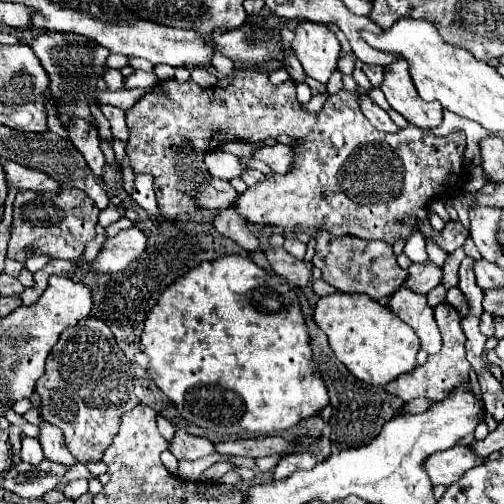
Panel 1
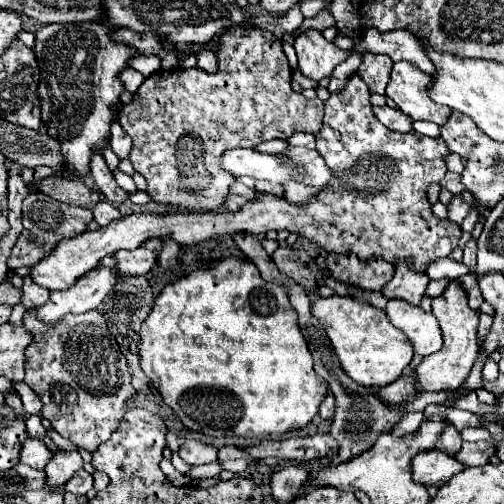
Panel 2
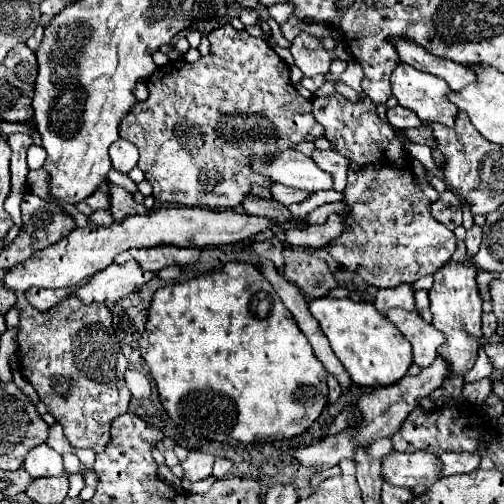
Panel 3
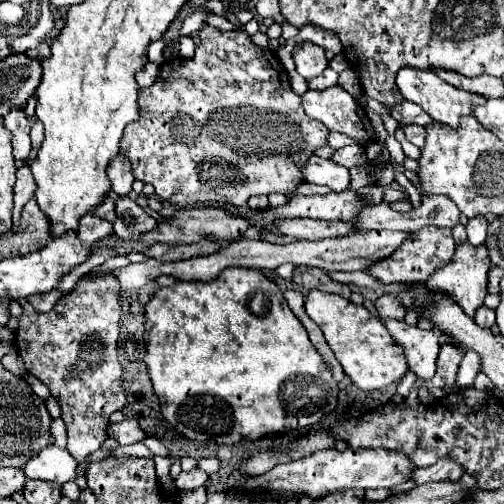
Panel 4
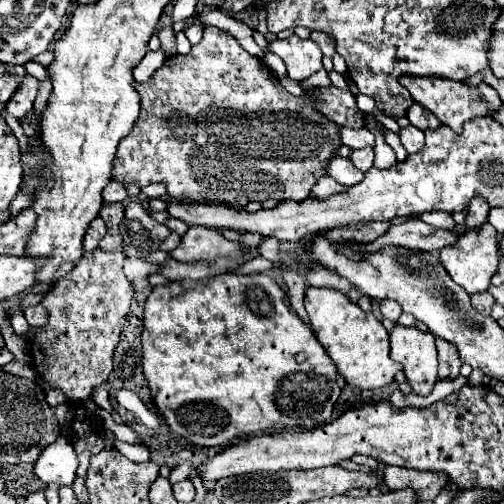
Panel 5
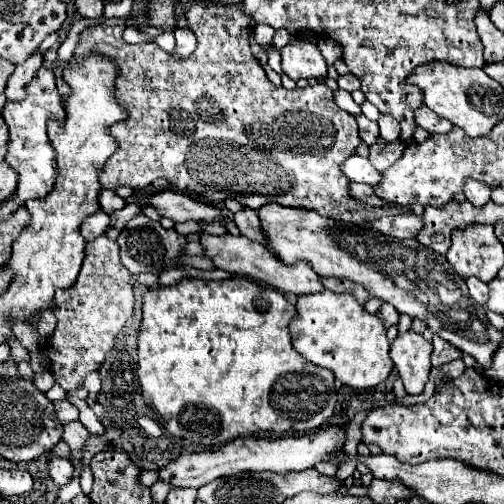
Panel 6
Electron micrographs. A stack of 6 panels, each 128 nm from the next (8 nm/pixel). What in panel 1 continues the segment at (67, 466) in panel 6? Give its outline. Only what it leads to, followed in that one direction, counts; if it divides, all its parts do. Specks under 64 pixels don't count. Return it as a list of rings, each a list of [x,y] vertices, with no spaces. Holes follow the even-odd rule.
[[[22,438],[22,450],[20,450],[22,462],[28,464],[40,464],[44,460],[44,454],[40,452],[40,442],[36,438]]]

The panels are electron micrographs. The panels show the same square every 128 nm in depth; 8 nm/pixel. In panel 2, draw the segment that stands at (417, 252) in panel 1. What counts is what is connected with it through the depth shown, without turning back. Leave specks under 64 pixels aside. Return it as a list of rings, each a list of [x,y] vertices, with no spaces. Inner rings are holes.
[[[436,260],[430,264],[428,268],[428,278],[430,280],[442,280],[442,278],[460,278],[468,272],[468,268],[464,264],[454,264],[454,260]]]

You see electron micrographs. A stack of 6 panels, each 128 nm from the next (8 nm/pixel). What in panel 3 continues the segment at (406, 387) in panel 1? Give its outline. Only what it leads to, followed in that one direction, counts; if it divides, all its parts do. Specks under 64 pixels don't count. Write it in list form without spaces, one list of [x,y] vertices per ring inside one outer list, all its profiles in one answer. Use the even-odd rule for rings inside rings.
[[[466,256],[464,262],[448,260],[436,274],[434,284],[428,290],[430,294],[430,312],[432,312],[432,326],[446,336],[440,354],[450,362],[452,376],[462,376],[468,368],[472,368],[476,360],[476,352],[480,348],[480,316],[482,316],[482,298],[476,284],[478,268],[474,266],[472,256]]]

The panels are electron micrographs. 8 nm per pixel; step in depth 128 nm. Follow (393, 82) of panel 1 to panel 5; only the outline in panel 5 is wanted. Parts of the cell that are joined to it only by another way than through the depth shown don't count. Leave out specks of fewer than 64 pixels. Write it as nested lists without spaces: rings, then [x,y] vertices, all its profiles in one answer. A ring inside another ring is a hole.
[[[402,76],[400,84],[412,94],[414,102],[428,108],[442,124],[450,126],[454,132],[462,132],[462,126],[466,120],[472,120],[476,116],[490,116],[502,106],[498,92],[494,88],[490,88],[486,82],[482,82],[478,86],[470,86],[464,82],[456,82],[450,78],[438,78],[438,76],[424,76],[424,78]]]

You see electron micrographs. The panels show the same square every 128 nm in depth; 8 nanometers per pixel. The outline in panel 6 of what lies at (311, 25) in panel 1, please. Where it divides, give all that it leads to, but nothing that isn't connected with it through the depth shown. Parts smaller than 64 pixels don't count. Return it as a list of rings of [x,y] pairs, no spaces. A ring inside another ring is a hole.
[[[292,38],[280,54],[284,74],[296,82],[326,76],[326,62],[318,46],[306,38]]]

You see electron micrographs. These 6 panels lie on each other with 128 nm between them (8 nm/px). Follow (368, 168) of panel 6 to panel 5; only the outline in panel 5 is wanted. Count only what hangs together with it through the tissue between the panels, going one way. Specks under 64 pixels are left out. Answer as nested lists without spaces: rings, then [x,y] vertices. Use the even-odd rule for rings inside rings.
[[[336,156],[330,166],[328,166],[328,176],[332,176],[336,182],[346,184],[346,186],[354,186],[358,182],[364,180],[364,172],[360,172],[350,158],[342,158]]]

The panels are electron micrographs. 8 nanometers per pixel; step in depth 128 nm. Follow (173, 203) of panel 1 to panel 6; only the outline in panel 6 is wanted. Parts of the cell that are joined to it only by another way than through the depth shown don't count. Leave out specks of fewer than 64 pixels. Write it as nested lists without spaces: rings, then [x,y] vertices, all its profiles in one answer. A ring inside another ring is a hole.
[[[192,4],[184,12],[184,18],[198,38],[198,48],[188,60],[176,60],[152,42],[134,46],[124,42],[120,34],[120,28],[124,28],[124,18],[110,18],[88,26],[78,38],[74,56],[68,62],[56,62],[52,70],[64,104],[64,96],[70,94],[70,86],[64,84],[62,74],[74,60],[80,62],[92,54],[100,54],[118,66],[114,96],[128,112],[128,118],[108,128],[116,138],[118,150],[108,158],[104,170],[100,172],[102,188],[116,190],[118,186],[130,186],[134,190],[144,190],[156,178],[166,178],[174,188],[202,202],[218,204],[226,198],[234,198],[254,210],[268,202],[278,202],[294,208],[310,208],[322,216],[356,224],[410,212],[408,208],[368,208],[350,196],[350,180],[342,172],[342,164],[346,158],[354,156],[356,148],[362,144],[354,116],[336,106],[332,90],[322,82],[294,90],[274,86],[250,52],[250,40],[246,34],[250,20],[244,12],[240,12],[240,8],[226,8],[222,4]]]

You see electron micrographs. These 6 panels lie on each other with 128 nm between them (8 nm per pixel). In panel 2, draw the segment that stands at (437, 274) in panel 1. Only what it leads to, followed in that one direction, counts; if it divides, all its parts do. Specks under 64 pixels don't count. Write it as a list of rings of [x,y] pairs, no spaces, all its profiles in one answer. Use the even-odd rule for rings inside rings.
[[[396,264],[394,278],[382,288],[382,296],[386,300],[404,300],[408,304],[418,306],[424,298],[424,290],[428,286],[428,276],[420,272],[412,272],[406,264]]]

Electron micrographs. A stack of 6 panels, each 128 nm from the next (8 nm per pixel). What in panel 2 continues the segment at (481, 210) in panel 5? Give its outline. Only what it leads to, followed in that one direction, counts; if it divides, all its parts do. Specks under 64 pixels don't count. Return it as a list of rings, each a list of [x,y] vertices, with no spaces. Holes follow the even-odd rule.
[[[470,238],[466,248],[464,248],[464,260],[462,260],[470,270],[476,266],[476,240]]]

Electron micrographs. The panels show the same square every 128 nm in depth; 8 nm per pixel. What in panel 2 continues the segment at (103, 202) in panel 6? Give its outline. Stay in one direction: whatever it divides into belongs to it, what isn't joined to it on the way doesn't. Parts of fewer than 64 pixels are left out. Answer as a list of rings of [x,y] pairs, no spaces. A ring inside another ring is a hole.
[[[114,120],[114,124],[112,124],[112,138],[110,138],[110,146],[112,146],[112,150],[116,152],[116,156],[118,156],[120,160],[126,160],[126,158],[130,156],[132,140],[130,140],[130,136],[120,128],[118,120]]]

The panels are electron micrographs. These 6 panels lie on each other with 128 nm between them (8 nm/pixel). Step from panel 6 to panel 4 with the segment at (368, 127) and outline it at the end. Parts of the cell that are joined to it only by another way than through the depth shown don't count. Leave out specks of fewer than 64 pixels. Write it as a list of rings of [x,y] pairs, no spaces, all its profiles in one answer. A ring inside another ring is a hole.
[[[330,132],[330,136],[328,136],[330,140],[328,140],[328,144],[332,146],[332,148],[344,148],[344,146],[348,146],[348,144],[358,144],[352,136],[348,136],[348,134],[340,134],[340,132]]]

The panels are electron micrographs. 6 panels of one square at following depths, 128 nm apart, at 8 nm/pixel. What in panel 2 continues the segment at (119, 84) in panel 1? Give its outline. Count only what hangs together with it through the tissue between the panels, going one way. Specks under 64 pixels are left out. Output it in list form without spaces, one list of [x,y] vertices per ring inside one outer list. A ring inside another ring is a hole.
[[[126,68],[126,70],[120,74],[120,80],[124,82],[126,90],[134,94],[134,92],[140,88],[140,84],[144,82],[144,76],[142,76],[140,72],[136,72],[134,68]]]

